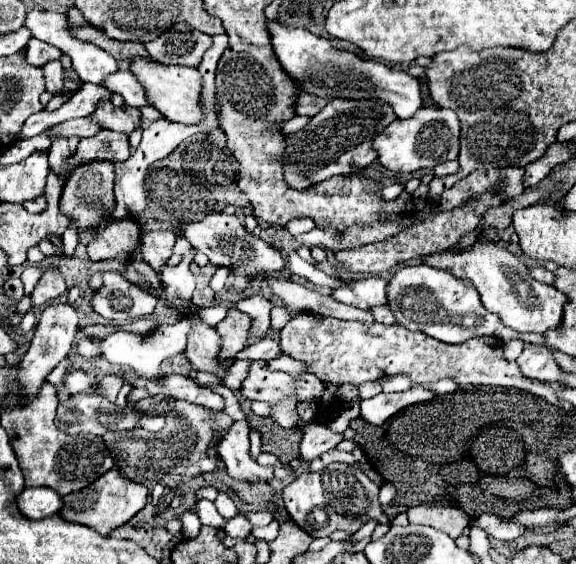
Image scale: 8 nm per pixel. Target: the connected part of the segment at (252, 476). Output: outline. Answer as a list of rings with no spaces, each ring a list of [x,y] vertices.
[[[235,422],[231,432],[219,440],[219,456],[231,478],[243,482],[267,482],[274,476],[274,468],[258,465],[249,454],[249,424]]]

